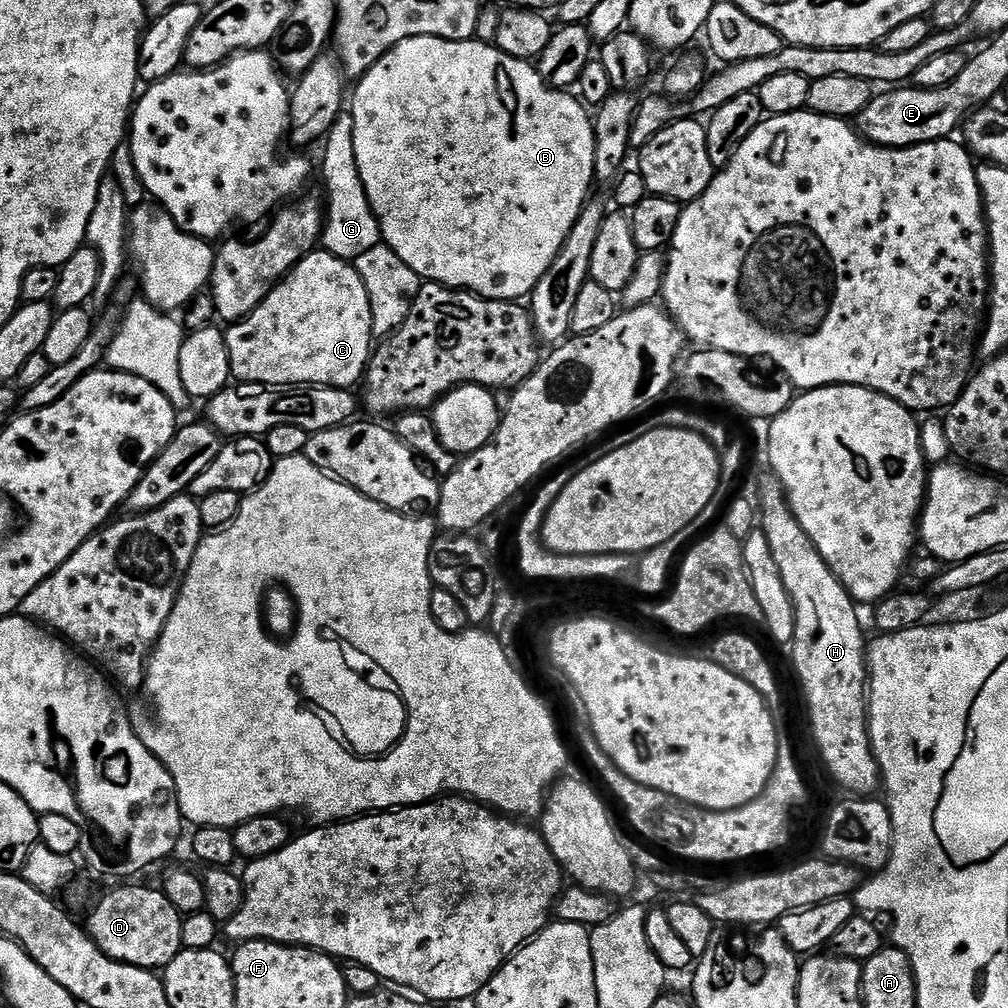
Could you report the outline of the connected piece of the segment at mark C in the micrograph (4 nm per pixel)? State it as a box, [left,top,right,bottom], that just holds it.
[227,250,374,389]

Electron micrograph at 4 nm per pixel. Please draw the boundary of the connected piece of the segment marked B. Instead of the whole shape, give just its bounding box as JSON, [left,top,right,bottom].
[350,36,596,302]

